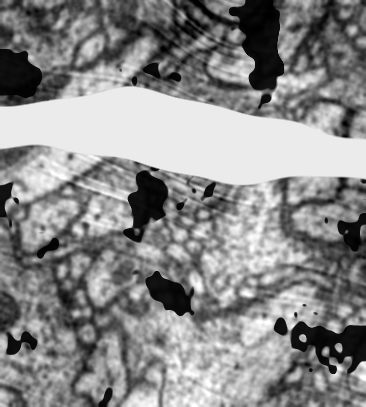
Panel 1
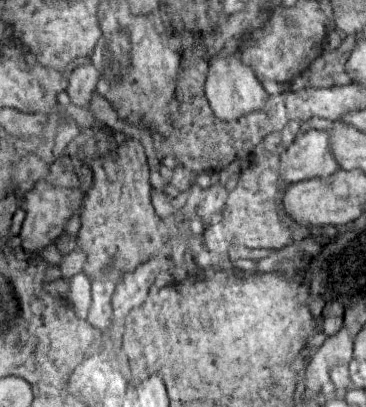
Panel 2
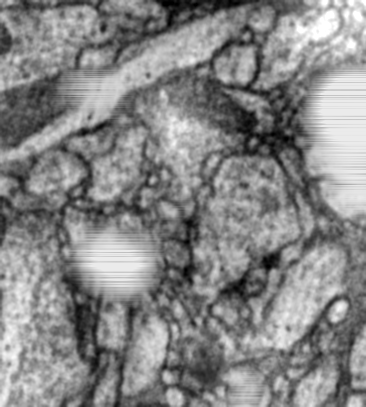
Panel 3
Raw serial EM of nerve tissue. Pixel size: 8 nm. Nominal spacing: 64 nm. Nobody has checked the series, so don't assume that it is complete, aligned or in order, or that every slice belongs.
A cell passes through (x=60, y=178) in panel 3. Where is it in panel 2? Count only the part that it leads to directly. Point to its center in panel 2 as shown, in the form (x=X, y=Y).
(x=48, y=209)

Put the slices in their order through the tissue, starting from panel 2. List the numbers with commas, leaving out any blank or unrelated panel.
2, 1, 3

